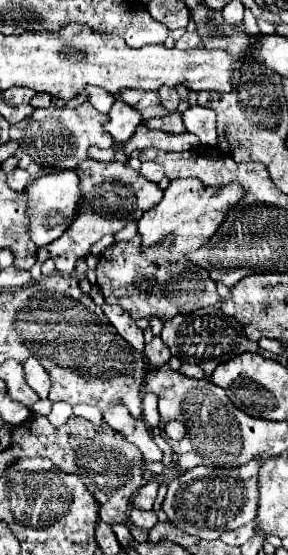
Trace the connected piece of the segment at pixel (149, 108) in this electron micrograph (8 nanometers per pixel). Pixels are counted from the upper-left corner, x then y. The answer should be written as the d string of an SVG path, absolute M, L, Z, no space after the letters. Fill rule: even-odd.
M124 89L120 93L120 101L132 105L142 113L144 119L168 115L168 109L160 107L160 95L156 91L136 91L136 89Z

